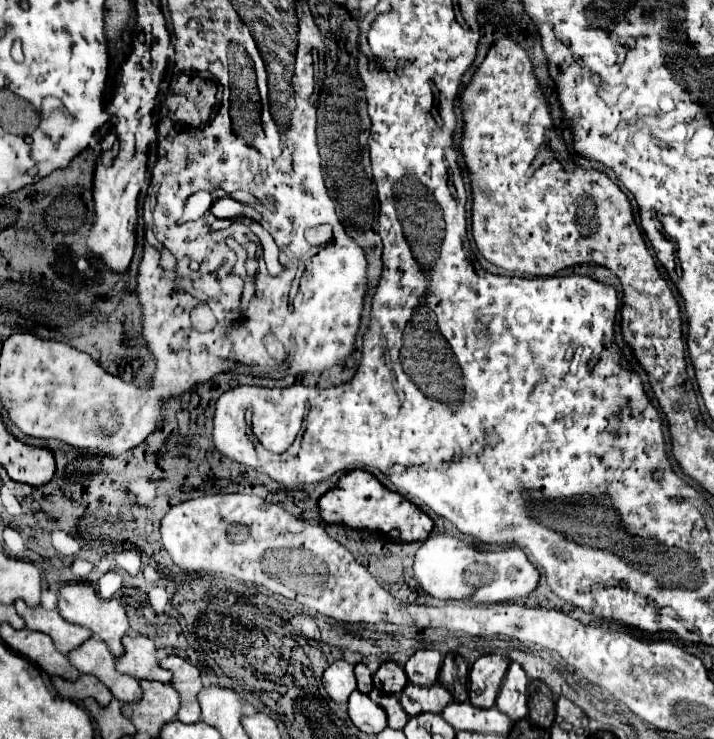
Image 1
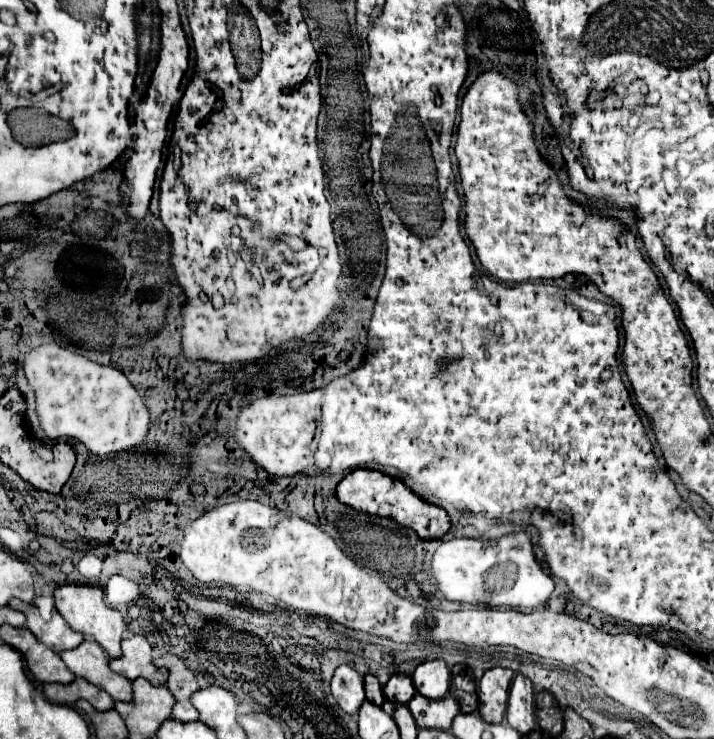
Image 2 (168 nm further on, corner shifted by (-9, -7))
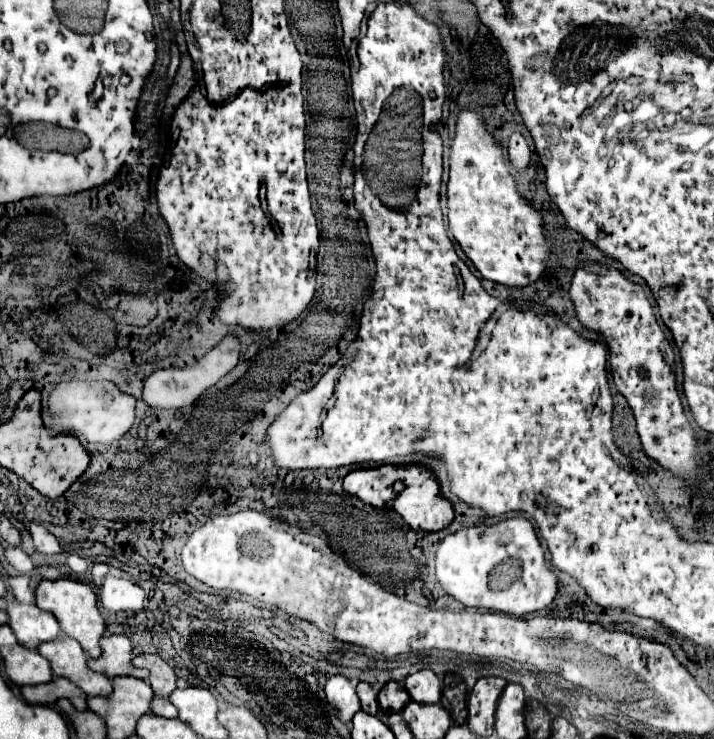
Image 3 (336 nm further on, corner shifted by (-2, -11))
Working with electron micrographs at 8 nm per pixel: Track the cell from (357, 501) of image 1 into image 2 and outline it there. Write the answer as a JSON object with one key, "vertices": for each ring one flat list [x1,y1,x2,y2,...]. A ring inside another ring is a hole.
{"vertices":[[356,469,348,473,338,483,336,493,342,503,348,503,358,511,380,517,388,515,396,519,396,523,404,523,406,527,412,527,420,535,420,539,442,539,450,529,450,517,442,507,424,501,420,495,410,491,400,479,392,479,390,475,384,475,382,471,376,469]]}

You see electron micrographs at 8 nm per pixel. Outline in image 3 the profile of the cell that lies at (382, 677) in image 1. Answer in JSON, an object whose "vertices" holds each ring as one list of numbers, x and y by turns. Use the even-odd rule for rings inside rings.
{"vertices":[[389,681,383,685,383,689,379,691,379,707,383,713,391,715,391,713,399,713,407,703,409,703,409,693,405,691,405,687,397,681]]}

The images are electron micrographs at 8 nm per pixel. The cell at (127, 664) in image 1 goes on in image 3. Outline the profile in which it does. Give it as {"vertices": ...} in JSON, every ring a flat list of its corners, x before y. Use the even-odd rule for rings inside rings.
{"vertices":[[107,635,101,639,103,655,99,659,89,659,89,669,107,675,109,679,129,675,137,679,147,679,149,671,133,667,133,645,127,635]]}

